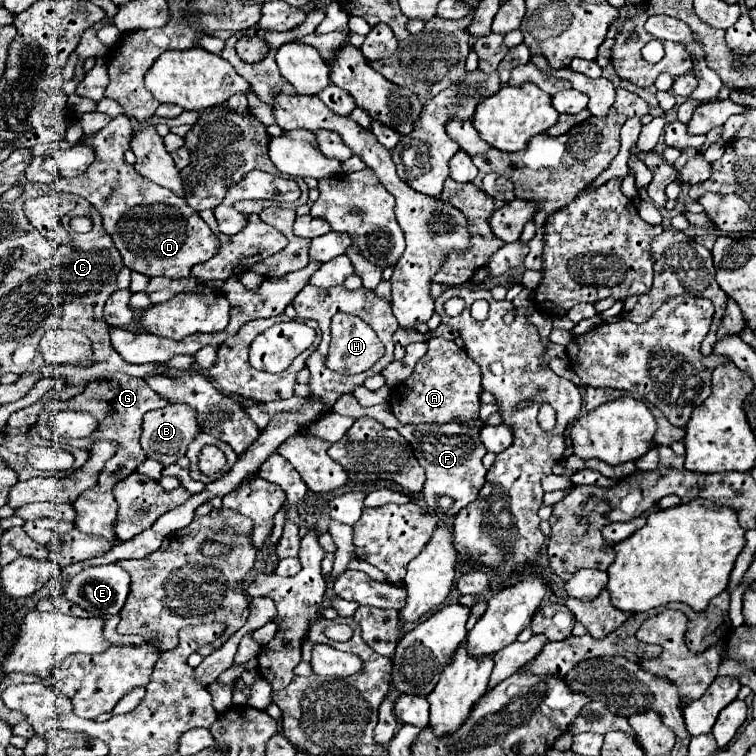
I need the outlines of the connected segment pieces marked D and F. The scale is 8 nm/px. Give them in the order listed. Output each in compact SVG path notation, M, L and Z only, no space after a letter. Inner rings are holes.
M125 116L113 118L101 132L85 140L85 144L95 148L95 162L75 178L55 180L51 188L55 192L79 194L101 212L103 226L111 234L129 270L149 278L187 278L195 264L217 254L217 236L183 198L141 178L133 166L123 162L125 138L131 138L131 132L133 128Z
M417 424L417 426L401 426L399 434L413 446L415 458L427 472L427 482L423 486L423 498L431 510L439 510L439 498L449 496L451 506L445 508L445 514L455 516L467 504L471 504L479 490L485 484L487 468L483 466L483 456L487 454L481 438L481 428L467 428L463 424L449 424L449 426L431 426L431 424Z

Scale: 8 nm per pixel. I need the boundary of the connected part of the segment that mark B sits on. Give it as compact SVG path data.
M187 404L165 406L155 412L147 412L143 418L141 446L153 460L173 464L185 456L189 442L199 434L195 410Z

